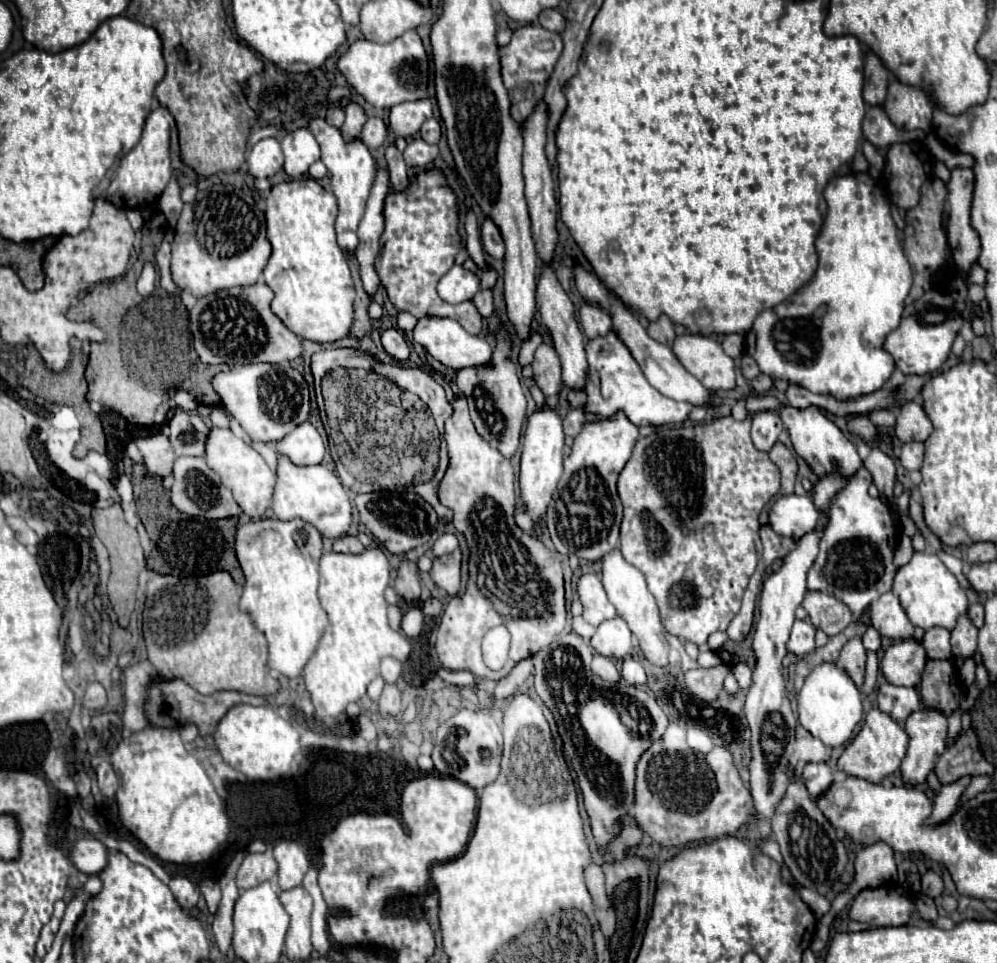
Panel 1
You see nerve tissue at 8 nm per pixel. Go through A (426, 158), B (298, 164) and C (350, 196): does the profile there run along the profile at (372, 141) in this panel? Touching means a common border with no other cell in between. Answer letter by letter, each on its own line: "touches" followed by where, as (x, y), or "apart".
A: apart
B: apart
C: touches (365, 145)

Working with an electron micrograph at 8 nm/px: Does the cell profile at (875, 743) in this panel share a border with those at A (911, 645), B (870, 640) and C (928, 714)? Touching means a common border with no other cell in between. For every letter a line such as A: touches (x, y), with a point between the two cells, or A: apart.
A: apart
B: apart
C: touches (908, 745)

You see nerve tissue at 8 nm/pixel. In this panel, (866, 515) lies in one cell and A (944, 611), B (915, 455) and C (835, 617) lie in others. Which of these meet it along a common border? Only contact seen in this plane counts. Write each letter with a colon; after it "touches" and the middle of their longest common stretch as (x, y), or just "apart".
A: touches (893, 579)
B: apart
C: touches (836, 598)

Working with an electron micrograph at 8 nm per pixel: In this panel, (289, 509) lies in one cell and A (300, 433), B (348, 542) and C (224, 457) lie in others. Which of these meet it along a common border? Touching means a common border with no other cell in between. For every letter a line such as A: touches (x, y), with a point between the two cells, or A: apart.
A: touches (295, 462)
B: touches (339, 536)
C: touches (273, 490)

